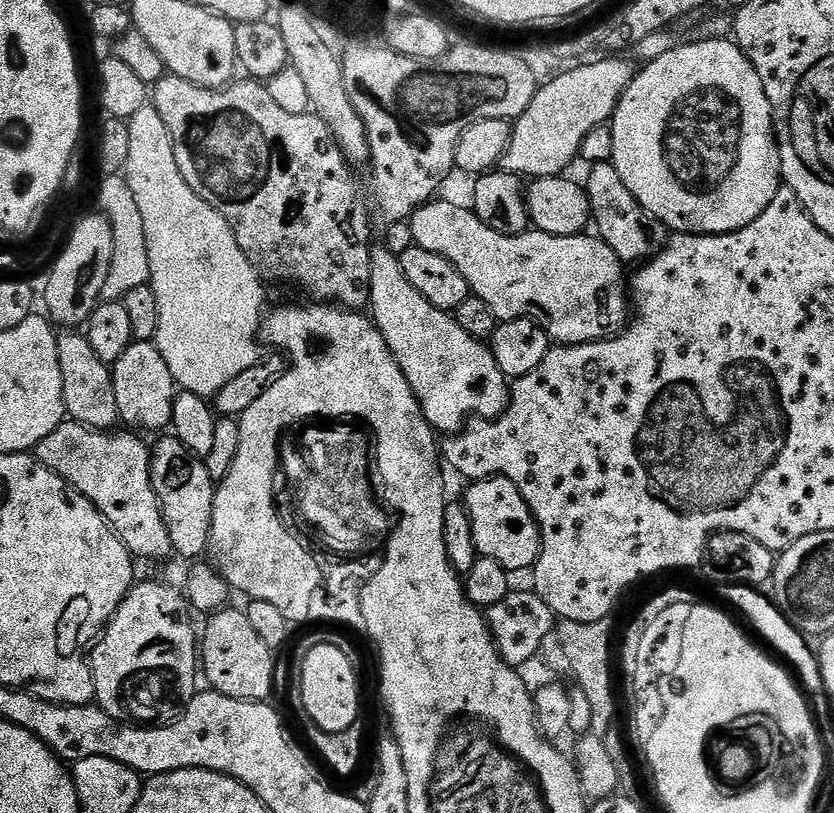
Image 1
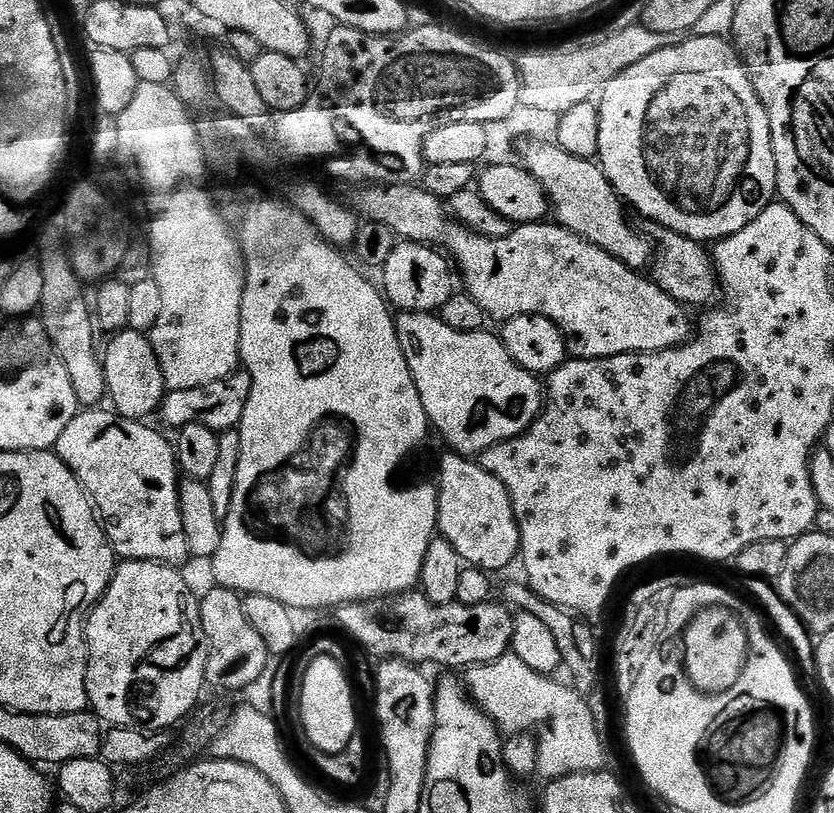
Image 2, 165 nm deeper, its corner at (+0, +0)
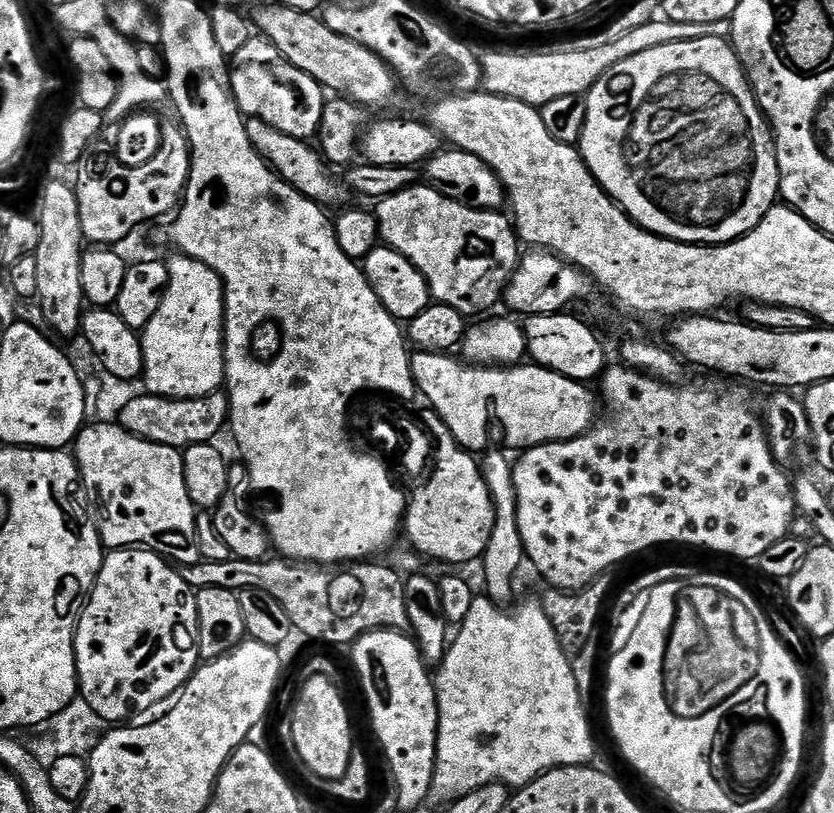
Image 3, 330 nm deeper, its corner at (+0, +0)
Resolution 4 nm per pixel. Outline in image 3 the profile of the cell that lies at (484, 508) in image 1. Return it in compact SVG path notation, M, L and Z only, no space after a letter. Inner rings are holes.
M439 418L433 419L430 436L434 441L434 467L427 479L411 493L407 501L402 521L403 531L405 533L408 531L409 542L422 555L429 556L432 560L441 560L444 564L468 564L471 560L479 561L490 542L496 518L496 506L484 481L481 465L473 453L467 452L460 446L454 434L450 434L448 427Z

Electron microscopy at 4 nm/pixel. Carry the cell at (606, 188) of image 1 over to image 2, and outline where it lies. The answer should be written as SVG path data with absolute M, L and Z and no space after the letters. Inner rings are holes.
M651 222L645 223L642 228L643 235L653 245L664 247L664 256L657 255L650 268L651 279L655 280L670 298L674 298L682 305L693 306L692 304L711 305L712 299L718 296L718 277L713 257L710 255L703 243L699 240L691 240L677 232L671 232L669 228L663 228L661 224Z

